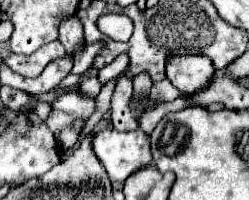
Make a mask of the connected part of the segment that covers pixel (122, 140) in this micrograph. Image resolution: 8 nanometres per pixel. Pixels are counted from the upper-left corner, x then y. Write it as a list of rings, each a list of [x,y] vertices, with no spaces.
[[[141,127],[135,131],[105,129],[93,139],[93,151],[107,169],[109,179],[117,183],[123,183],[153,161],[149,135]]]

